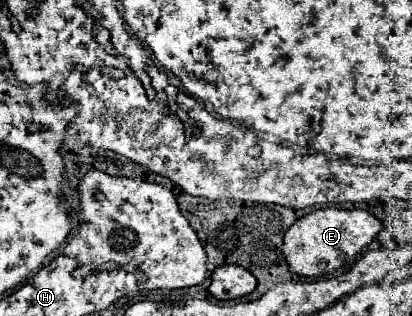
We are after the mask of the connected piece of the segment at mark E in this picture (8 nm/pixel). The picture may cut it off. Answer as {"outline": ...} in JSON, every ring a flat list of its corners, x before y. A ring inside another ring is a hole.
{"outline":[[324,208,314,210,284,234,284,256,294,274,300,276,324,276,334,270,346,266,346,262,354,260,372,240,376,240,382,232,384,224,366,210,340,210,340,208]]}

